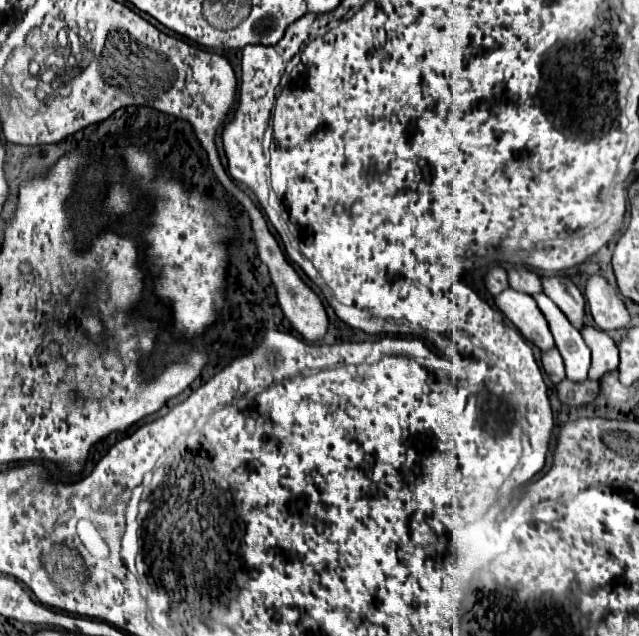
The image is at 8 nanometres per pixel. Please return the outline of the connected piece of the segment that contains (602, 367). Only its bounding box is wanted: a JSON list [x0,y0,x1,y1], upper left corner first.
[582,326,618,380]

